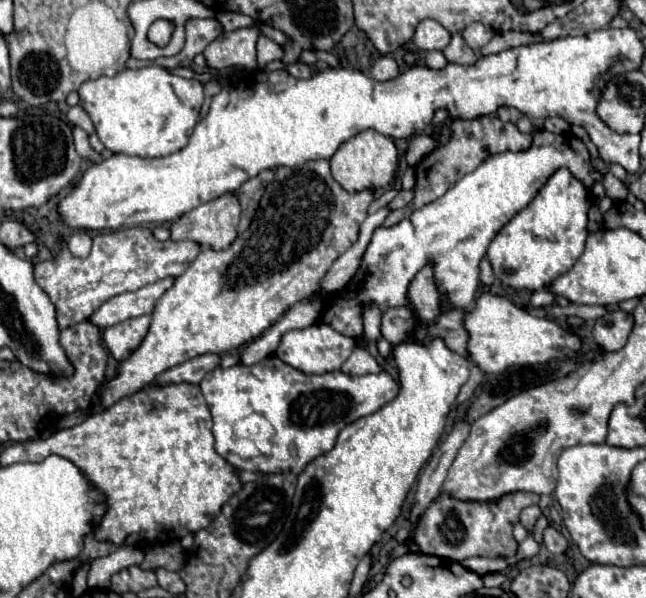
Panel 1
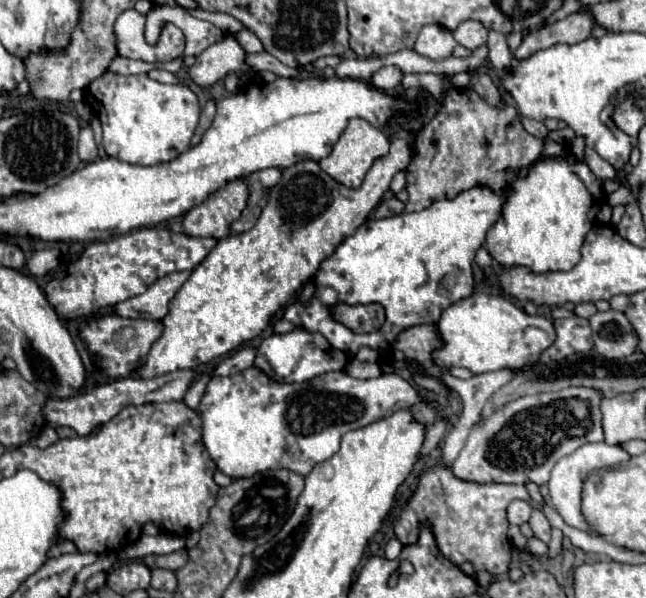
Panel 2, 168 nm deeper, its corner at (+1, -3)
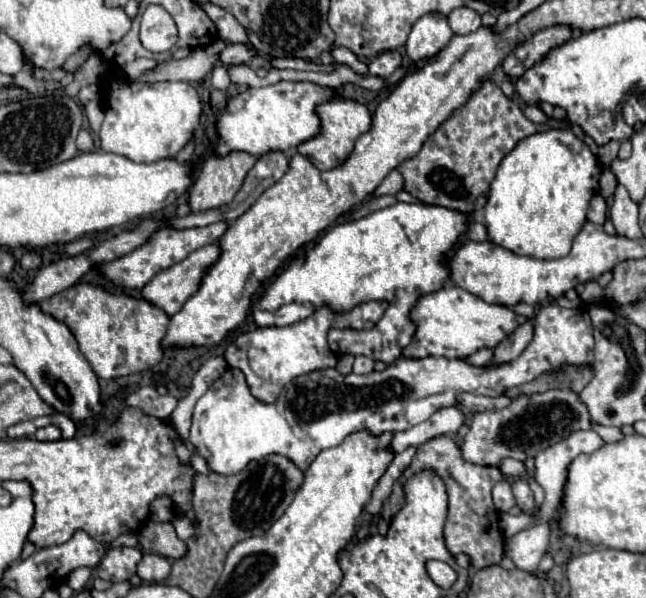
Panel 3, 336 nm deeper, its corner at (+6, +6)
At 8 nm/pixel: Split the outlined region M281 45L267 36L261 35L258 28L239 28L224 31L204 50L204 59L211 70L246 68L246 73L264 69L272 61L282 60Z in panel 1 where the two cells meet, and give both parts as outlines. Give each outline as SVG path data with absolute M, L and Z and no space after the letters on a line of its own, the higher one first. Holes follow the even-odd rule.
M239 28L224 31L204 50L204 59L211 70L246 68L246 73L259 69L257 63L256 42L261 36L258 28Z
M264 35L258 38L256 50L259 69L264 69L272 61L281 61L284 54L281 45Z

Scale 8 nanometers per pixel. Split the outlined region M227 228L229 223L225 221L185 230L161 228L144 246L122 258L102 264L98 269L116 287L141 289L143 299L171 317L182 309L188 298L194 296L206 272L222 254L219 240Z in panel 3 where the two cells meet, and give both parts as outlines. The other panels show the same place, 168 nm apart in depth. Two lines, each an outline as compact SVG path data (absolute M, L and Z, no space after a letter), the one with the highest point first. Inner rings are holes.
M225 221L185 230L169 227L161 228L150 237L150 240L144 246L140 246L140 248L133 250L130 254L122 256L122 258L102 264L98 269L116 287L141 289L146 286L146 283L152 280L155 274L166 270L166 268L170 268L170 266L174 266L174 264L178 264L178 262L182 262L194 250L209 246L210 244L219 243L220 238L225 234L227 228L229 228L229 223Z
M220 243L210 244L194 250L182 262L155 274L152 280L146 283L144 288L141 288L142 298L164 310L168 317L174 316L182 309L188 298L194 296L194 293L198 291L206 272L218 260L220 254L222 254Z

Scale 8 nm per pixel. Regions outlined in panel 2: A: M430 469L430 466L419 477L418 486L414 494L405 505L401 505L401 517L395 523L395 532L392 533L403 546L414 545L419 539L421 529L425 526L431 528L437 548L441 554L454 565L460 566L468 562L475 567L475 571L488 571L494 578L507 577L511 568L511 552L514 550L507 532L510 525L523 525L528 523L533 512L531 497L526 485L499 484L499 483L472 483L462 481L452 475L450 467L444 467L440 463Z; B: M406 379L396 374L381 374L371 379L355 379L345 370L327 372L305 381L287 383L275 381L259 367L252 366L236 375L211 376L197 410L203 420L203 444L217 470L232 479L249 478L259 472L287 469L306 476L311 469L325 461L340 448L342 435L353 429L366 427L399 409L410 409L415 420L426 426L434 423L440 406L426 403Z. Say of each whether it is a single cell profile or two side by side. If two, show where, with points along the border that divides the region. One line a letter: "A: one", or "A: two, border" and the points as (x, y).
A: two, border (529, 502), (516, 499), (508, 505), (506, 516), (510, 524)
B: one

